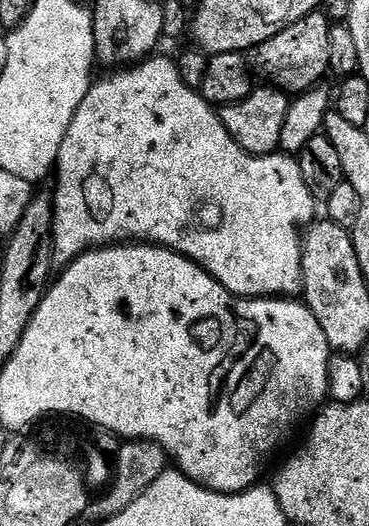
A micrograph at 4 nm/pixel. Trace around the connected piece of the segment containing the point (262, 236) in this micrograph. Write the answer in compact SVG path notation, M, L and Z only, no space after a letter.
M150 57L132 69L117 69L106 79L90 86L83 105L63 137L59 157L55 168L57 192L52 192L53 201L53 261L57 265L68 265L98 247L110 245L152 245L166 247L169 251L178 251L186 255L193 263L202 267L209 276L219 280L233 295L242 299L272 299L274 297L297 297L302 294L301 286L301 248L303 231L314 222L313 206L315 200L309 194L303 181L301 164L292 154L274 153L272 155L249 155L227 133L221 124L221 116L194 88L188 87L179 73L177 63L169 59Z

